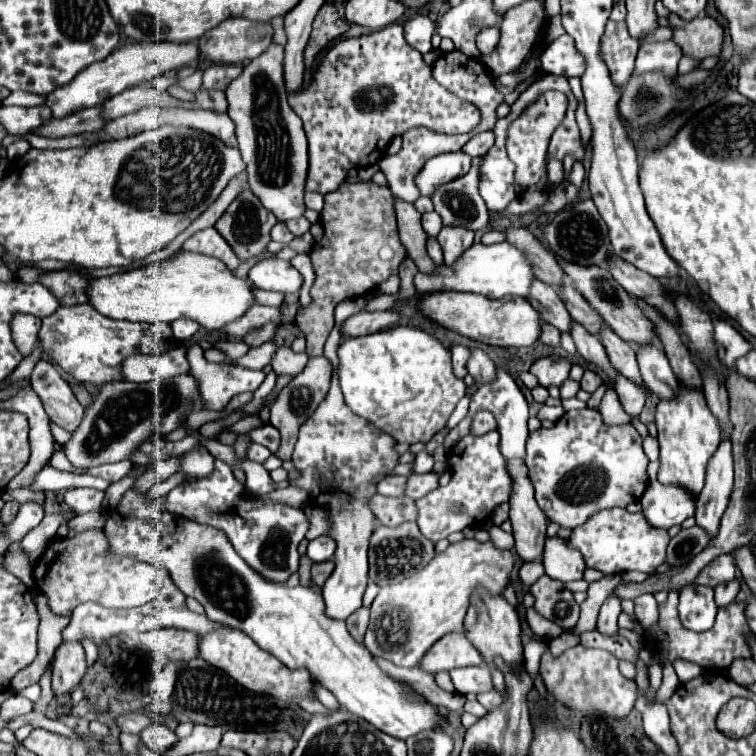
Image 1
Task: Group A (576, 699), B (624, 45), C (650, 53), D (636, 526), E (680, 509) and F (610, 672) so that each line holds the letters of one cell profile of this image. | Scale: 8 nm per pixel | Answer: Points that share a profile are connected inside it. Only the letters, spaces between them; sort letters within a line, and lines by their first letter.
A F
B
C
D
E

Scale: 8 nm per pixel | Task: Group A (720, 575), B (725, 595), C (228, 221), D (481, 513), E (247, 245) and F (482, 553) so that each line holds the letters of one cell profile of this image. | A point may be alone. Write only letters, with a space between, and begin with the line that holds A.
A
B
C E
D
F

